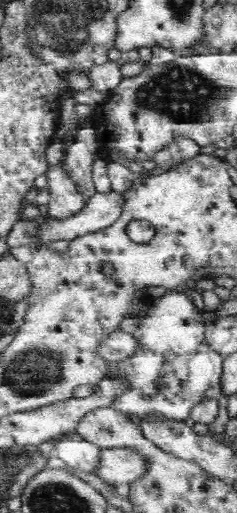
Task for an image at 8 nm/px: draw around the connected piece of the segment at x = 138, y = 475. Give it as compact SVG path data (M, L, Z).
M134 447L102 449L101 466L96 475L109 485L124 488L147 475L150 464L150 457Z

